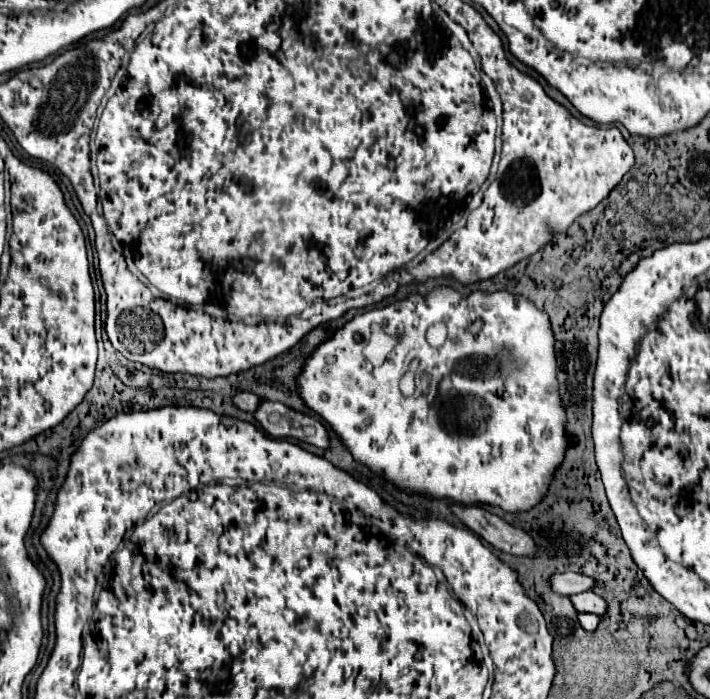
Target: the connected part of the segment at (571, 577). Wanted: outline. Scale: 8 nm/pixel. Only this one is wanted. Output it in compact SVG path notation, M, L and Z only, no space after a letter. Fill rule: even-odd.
M555 573L549 577L549 585L559 595L575 595L589 591L595 581L591 577L585 577L581 573Z

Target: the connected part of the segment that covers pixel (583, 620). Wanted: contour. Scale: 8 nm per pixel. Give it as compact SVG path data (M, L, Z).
M591 613L577 615L577 621L581 623L581 627L583 627L585 631L595 631L597 625L599 625L599 617L597 617L597 615L591 615Z

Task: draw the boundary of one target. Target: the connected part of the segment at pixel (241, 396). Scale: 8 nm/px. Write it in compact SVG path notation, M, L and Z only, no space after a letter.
M237 393L237 395L233 397L233 405L239 407L241 411L249 411L249 413L253 413L253 411L257 409L259 401L261 401L261 399L259 399L257 395L253 395L253 393Z

